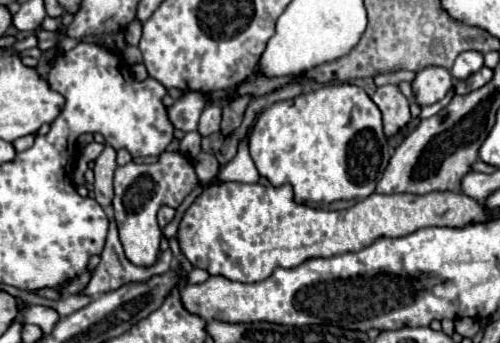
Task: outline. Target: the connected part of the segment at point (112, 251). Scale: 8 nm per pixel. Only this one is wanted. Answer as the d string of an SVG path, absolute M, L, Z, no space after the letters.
M111 217L107 243L105 243L105 249L101 253L101 263L95 267L93 277L91 277L91 281L83 293L95 299L95 297L101 297L103 293L117 291L121 285L127 285L127 283L149 281L149 277L169 271L171 259L173 259L171 251L165 251L159 255L157 263L151 267L135 267L133 263L129 263L129 259L123 253L121 241L117 237L115 219Z

